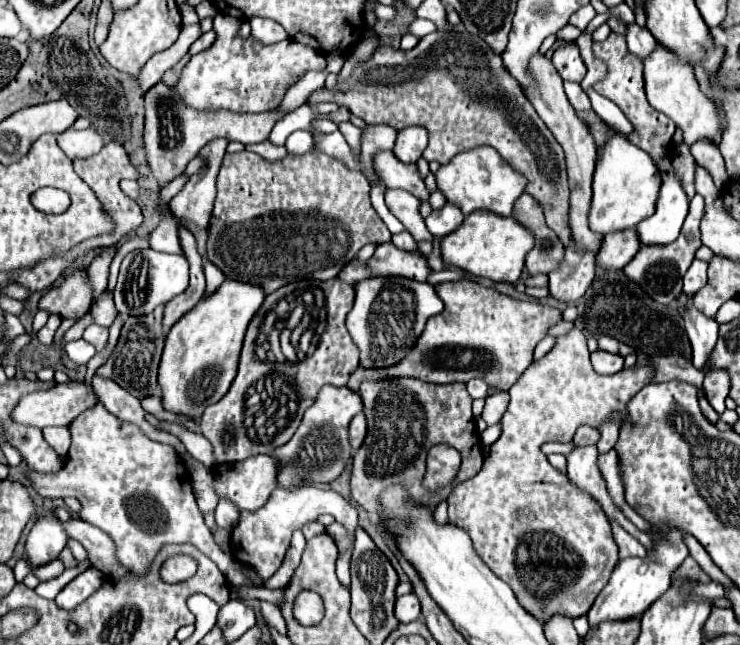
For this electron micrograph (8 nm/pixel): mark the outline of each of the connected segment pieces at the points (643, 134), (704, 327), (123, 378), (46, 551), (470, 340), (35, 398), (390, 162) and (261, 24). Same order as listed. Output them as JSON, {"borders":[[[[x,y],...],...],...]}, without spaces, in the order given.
{"borders":[[[[609,34],[607,40],[603,42],[593,42],[593,54],[595,58],[599,58],[605,66],[607,66],[607,74],[603,80],[595,82],[593,88],[613,100],[623,112],[625,116],[633,122],[635,126],[635,132],[629,134],[627,138],[637,144],[639,148],[643,148],[645,152],[651,154],[653,160],[661,158],[661,154],[669,154],[669,142],[671,142],[671,136],[675,132],[675,122],[671,118],[667,118],[665,114],[653,110],[647,102],[647,96],[645,96],[645,82],[643,76],[643,62],[637,60],[637,56],[631,54],[627,50],[627,44],[625,44],[625,36],[621,34]]],[[[689,306],[681,316],[685,320],[685,332],[693,346],[693,366],[697,370],[707,370],[709,356],[717,344],[719,324],[713,318],[703,316],[693,306]]],[[[163,306],[153,310],[153,314],[147,314],[141,318],[129,316],[123,324],[119,342],[111,358],[97,370],[97,372],[103,372],[107,378],[115,380],[121,388],[125,388],[129,394],[133,394],[139,400],[147,396],[161,396],[161,388],[157,382],[157,368],[159,368],[163,342],[165,342],[163,328],[161,328],[161,314],[163,314]]],[[[53,512],[37,518],[25,542],[25,558],[31,570],[57,560],[65,544],[67,534],[65,530],[61,530],[61,522]]],[[[443,282],[435,286],[435,292],[445,300],[445,310],[427,320],[427,326],[415,346],[397,364],[387,368],[363,368],[359,366],[347,386],[359,390],[365,378],[419,378],[423,382],[451,384],[469,382],[471,378],[483,378],[493,388],[509,390],[513,382],[533,362],[535,346],[547,336],[553,324],[563,320],[561,312],[551,306],[537,304],[533,300],[521,302],[511,296],[499,294],[493,288],[483,288],[477,282]]],[[[73,380],[71,384],[57,384],[51,390],[35,390],[23,394],[11,412],[11,420],[23,426],[35,426],[39,430],[47,426],[69,426],[73,418],[77,418],[83,410],[87,410],[93,404],[97,404],[97,396],[91,392],[91,388],[83,382]]],[[[379,152],[375,156],[375,170],[387,184],[387,188],[405,188],[419,200],[429,200],[425,178],[419,174],[417,164],[401,162],[393,152]]],[[[251,18],[251,36],[261,44],[275,44],[287,38],[285,30],[277,26],[277,22],[269,22],[267,18]]]]}

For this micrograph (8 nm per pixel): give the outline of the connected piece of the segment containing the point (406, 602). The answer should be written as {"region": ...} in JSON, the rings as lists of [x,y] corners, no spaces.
{"region":[[[413,592],[397,598],[395,616],[397,616],[399,622],[403,622],[403,624],[413,622],[413,620],[419,618],[419,614],[421,614],[421,604],[419,604],[419,598]]]}

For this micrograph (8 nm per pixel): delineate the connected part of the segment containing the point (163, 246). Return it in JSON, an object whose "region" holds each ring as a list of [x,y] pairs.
{"region":[[[173,216],[165,218],[165,220],[155,228],[155,232],[151,232],[149,244],[151,244],[151,248],[155,248],[155,250],[183,254],[181,244],[179,244],[179,234],[177,234],[177,220],[175,220]]]}

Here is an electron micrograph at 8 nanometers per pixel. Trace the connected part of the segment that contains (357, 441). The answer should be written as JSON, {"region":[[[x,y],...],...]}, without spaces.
{"region":[[[359,412],[359,414],[351,420],[351,424],[349,424],[349,444],[351,444],[353,452],[361,446],[363,438],[365,438],[365,430],[367,430],[367,426],[365,426],[365,416],[363,416],[363,412]]]}

